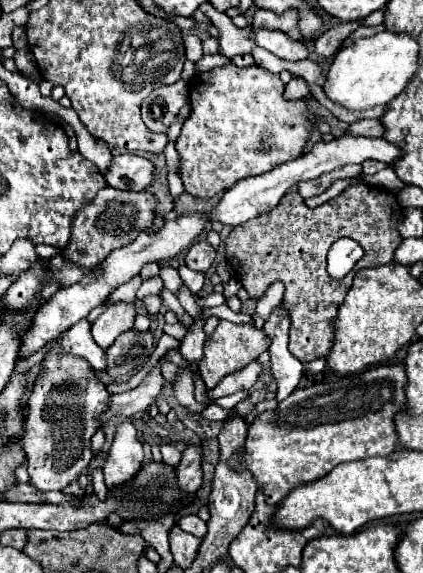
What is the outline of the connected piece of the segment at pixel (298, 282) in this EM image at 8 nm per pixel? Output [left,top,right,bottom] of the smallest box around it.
[225,185,403,363]

